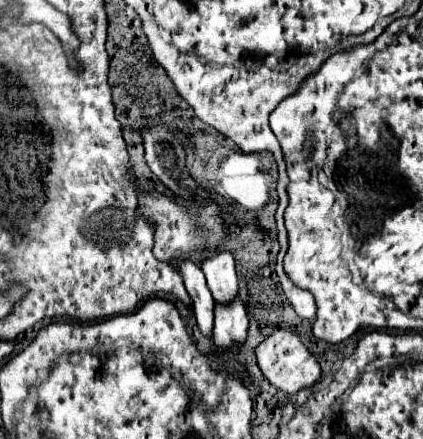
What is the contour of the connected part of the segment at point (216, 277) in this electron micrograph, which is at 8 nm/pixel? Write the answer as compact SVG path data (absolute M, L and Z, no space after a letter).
M228 251L212 253L200 267L206 275L208 289L216 303L228 305L238 295L238 277L234 269L234 257Z

